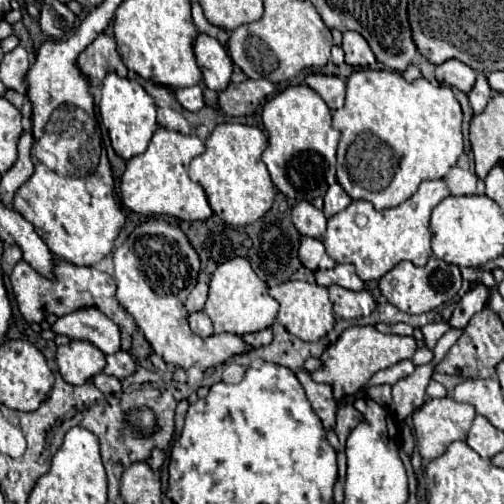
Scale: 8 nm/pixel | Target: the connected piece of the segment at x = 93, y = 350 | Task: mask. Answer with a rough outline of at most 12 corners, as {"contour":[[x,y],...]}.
{"contour":[[88,341],[58,347],[66,383],[84,385],[104,369],[106,355]]}

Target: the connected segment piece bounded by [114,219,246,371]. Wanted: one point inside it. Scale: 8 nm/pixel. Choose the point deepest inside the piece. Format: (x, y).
(155, 268)

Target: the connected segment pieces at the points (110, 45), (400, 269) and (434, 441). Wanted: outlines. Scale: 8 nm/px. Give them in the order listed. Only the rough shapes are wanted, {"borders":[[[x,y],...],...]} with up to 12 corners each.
{"borders":[[[104,33],[86,47],[78,65],[86,77],[102,81],[108,71],[128,69],[114,37]],[[402,261],[380,279],[382,295],[412,315],[452,301],[458,267]],[[450,397],[428,399],[414,415],[422,459],[464,441],[476,411]]]}

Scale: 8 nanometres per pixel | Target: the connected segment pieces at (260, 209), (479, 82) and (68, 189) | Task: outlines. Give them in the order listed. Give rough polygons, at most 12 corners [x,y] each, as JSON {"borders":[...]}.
{"borders":[[[222,123],[188,167],[228,225],[274,203],[258,127]],[[478,73],[474,89],[468,93],[474,113],[486,109],[490,85],[486,75]],[[106,155],[86,179],[34,157],[12,207],[56,257],[110,255],[124,227]]]}

